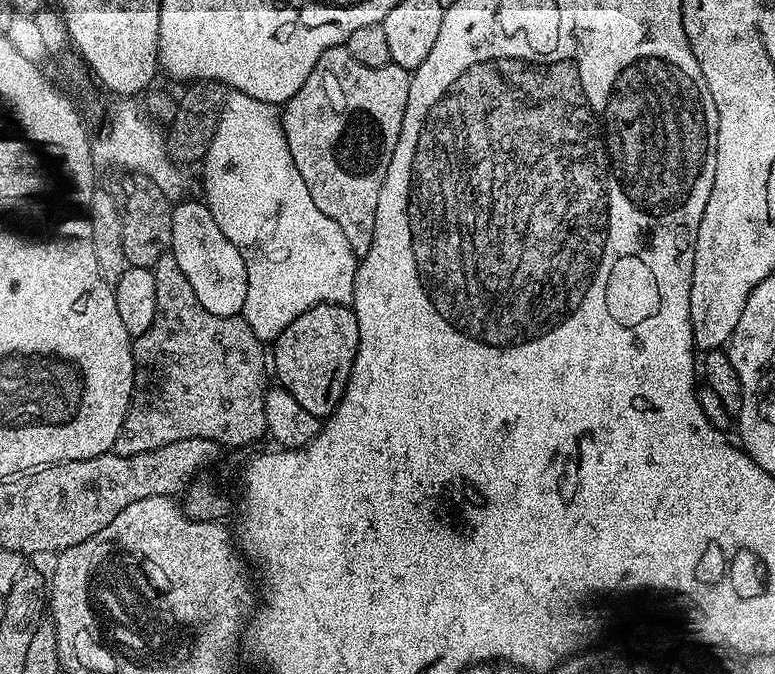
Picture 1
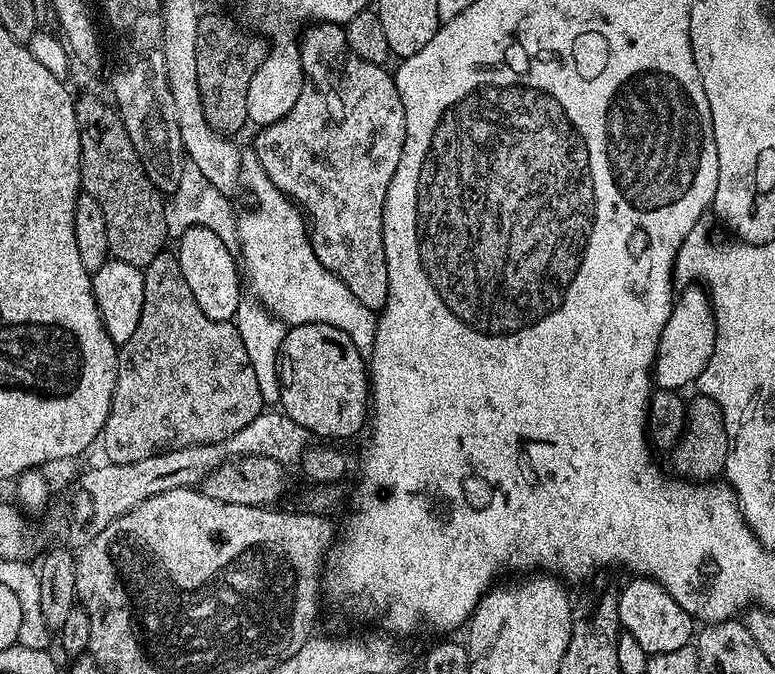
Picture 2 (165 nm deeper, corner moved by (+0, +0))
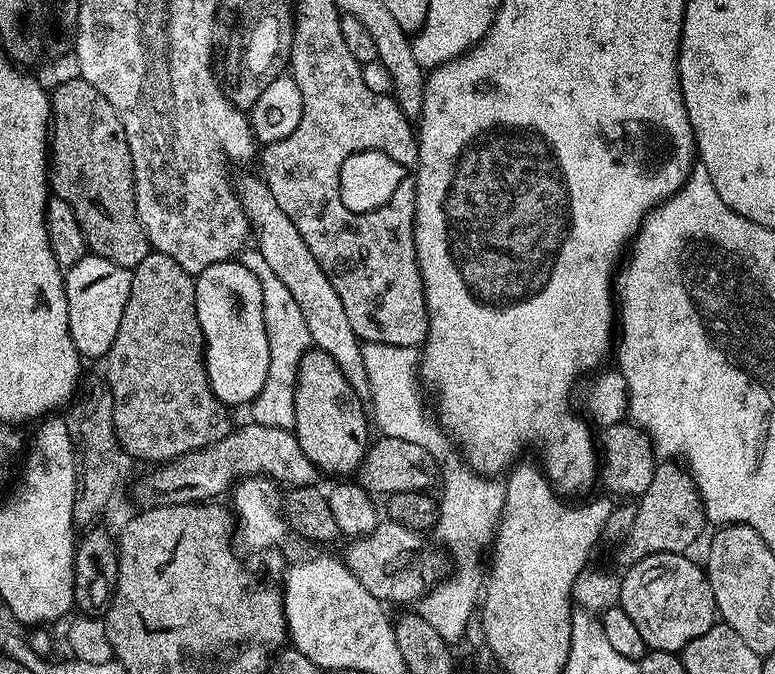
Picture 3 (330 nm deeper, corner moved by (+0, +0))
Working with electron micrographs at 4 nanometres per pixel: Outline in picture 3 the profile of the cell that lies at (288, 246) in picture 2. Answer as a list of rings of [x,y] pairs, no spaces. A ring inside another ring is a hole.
[[[382,342],[361,343],[362,366],[366,366],[368,379],[367,399],[370,401],[370,420],[380,436],[403,438],[422,446],[436,461],[446,463],[448,468],[456,468],[456,451],[453,441],[440,426],[439,419],[433,418],[424,409],[424,396],[420,393],[422,381],[418,371],[418,356],[406,346],[390,346]]]

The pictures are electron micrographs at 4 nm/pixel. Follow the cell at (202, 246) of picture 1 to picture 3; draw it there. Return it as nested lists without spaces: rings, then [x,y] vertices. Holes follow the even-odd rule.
[[[239,259],[223,260],[195,277],[198,326],[204,335],[204,365],[214,394],[225,406],[251,405],[266,382],[270,342],[262,318],[262,286]]]

